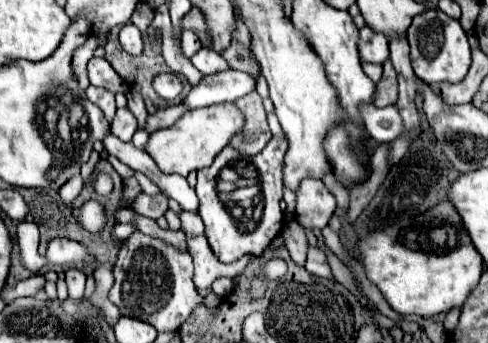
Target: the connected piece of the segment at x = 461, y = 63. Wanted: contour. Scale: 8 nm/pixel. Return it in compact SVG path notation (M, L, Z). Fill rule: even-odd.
M428 9L414 17L414 21L408 29L408 43L412 49L410 51L412 67L424 83L436 83L436 81L458 83L468 73L470 45L468 45L466 33L464 33L460 21L448 17L440 9Z

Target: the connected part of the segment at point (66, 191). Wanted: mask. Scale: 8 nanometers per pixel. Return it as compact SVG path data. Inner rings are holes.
M76 177L76 179L70 179L68 183L66 183L66 187L64 189L60 189L60 197L62 197L62 203L64 205L72 205L72 201L80 195L80 191L82 191L82 177Z

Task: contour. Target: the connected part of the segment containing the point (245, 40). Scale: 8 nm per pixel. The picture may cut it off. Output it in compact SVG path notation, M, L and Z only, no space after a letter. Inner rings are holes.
M236 17L236 31L232 35L232 45L228 47L228 51L224 51L224 59L228 59L228 65L232 69L248 71L250 75L260 73L260 65L256 63L256 59L250 51L250 33L244 27L240 17Z

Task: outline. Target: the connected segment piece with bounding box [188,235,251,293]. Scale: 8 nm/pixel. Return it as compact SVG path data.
M200 235L200 237L188 237L188 249L190 249L190 255L194 259L194 285L200 293L204 293L204 289L210 289L212 281L216 277L236 277L238 273L242 273L246 269L250 261L250 255L242 257L240 261L234 261L234 263L220 263L216 259L216 255L212 253L210 245L206 243L206 237Z

